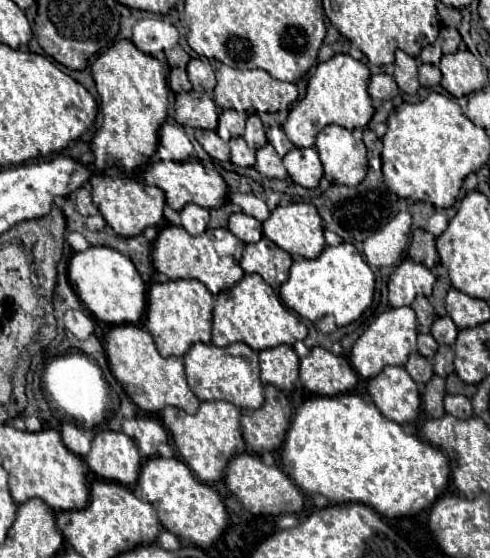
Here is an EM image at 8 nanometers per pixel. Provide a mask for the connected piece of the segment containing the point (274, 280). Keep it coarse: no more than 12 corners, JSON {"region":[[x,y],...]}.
{"region":[[266,237],[246,245],[240,267],[274,289],[292,257]]}

